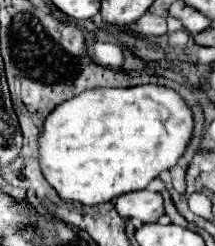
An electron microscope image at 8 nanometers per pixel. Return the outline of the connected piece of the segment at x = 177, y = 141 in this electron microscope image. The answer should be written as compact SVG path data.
M139 85L129 89L93 89L63 101L41 129L39 165L47 183L65 201L97 205L113 201L119 195L145 189L161 171L171 169L183 155L193 131L193 115L185 101L167 87Z

